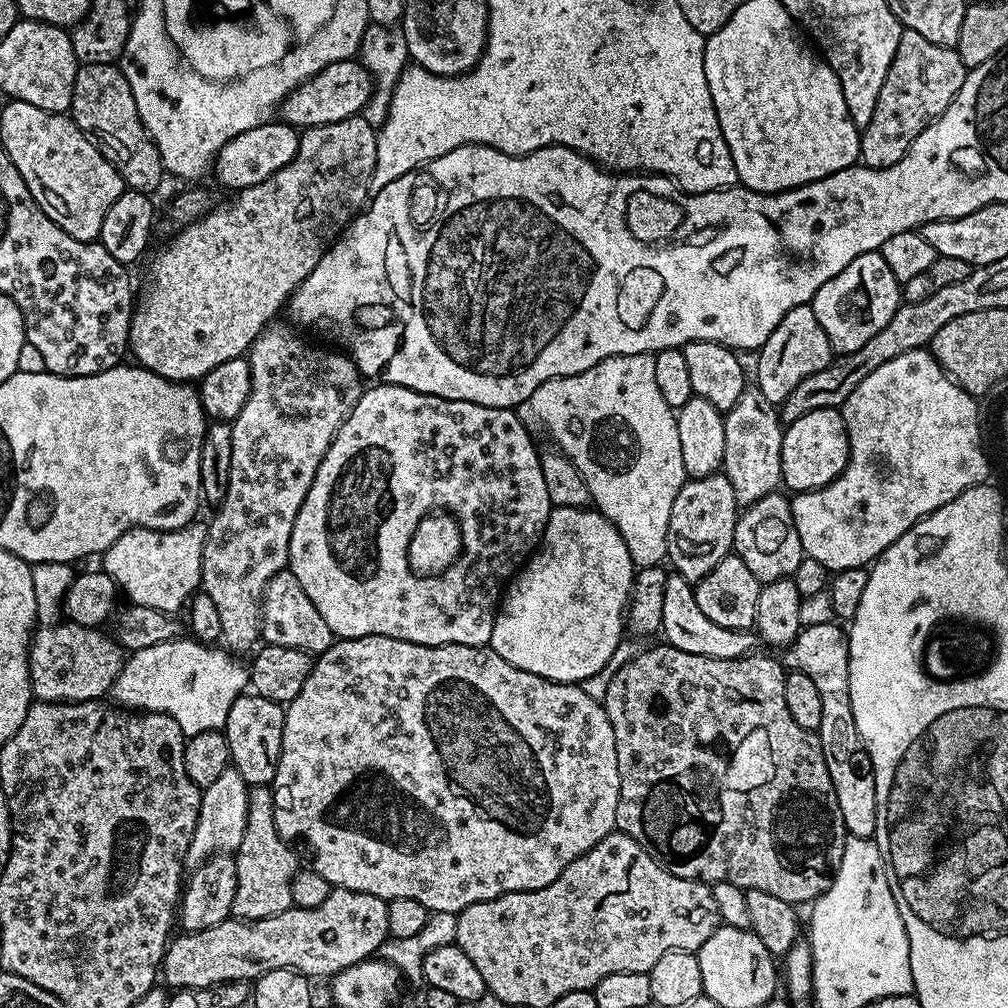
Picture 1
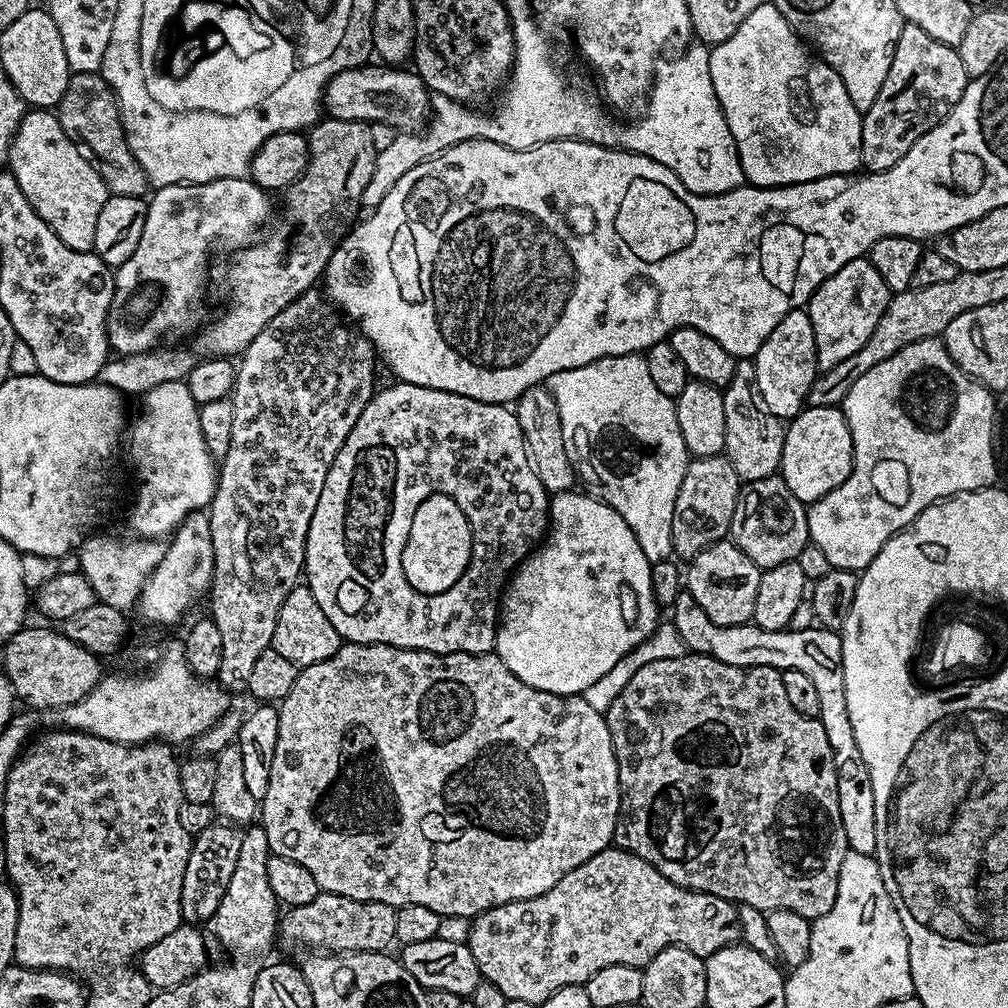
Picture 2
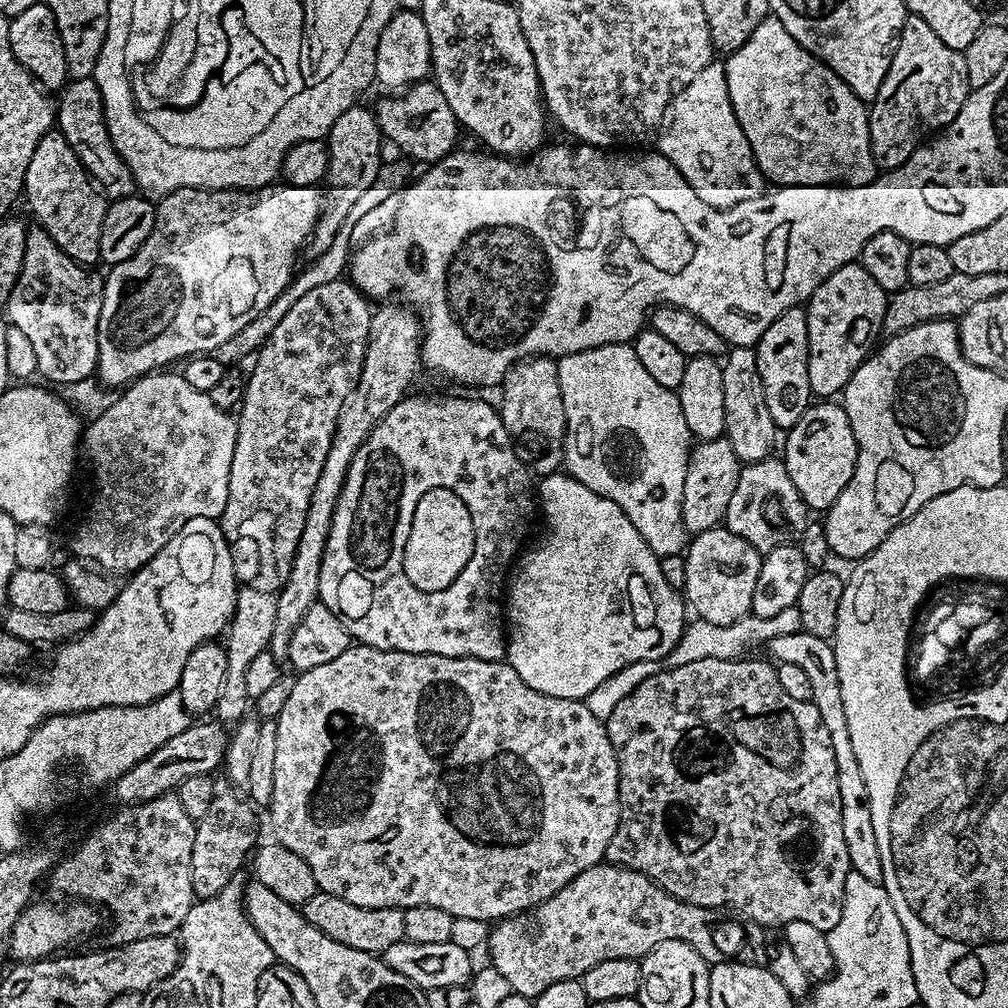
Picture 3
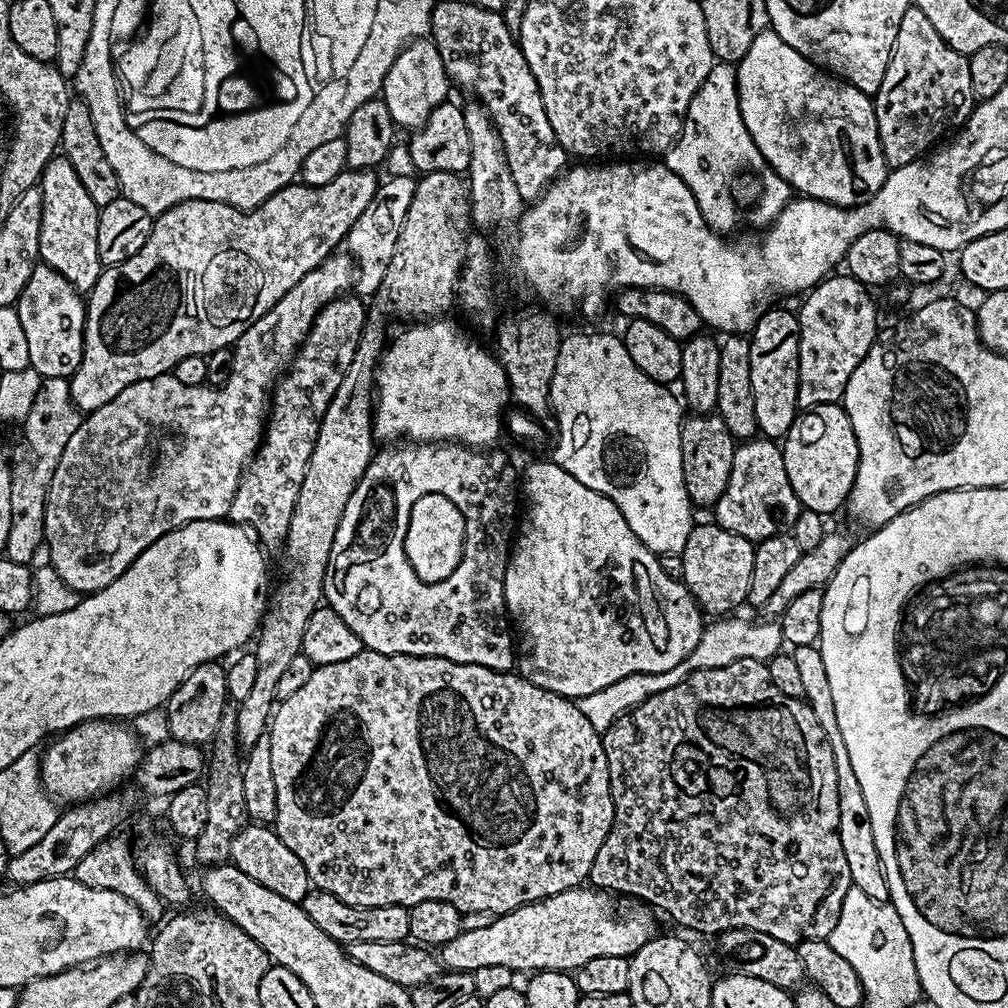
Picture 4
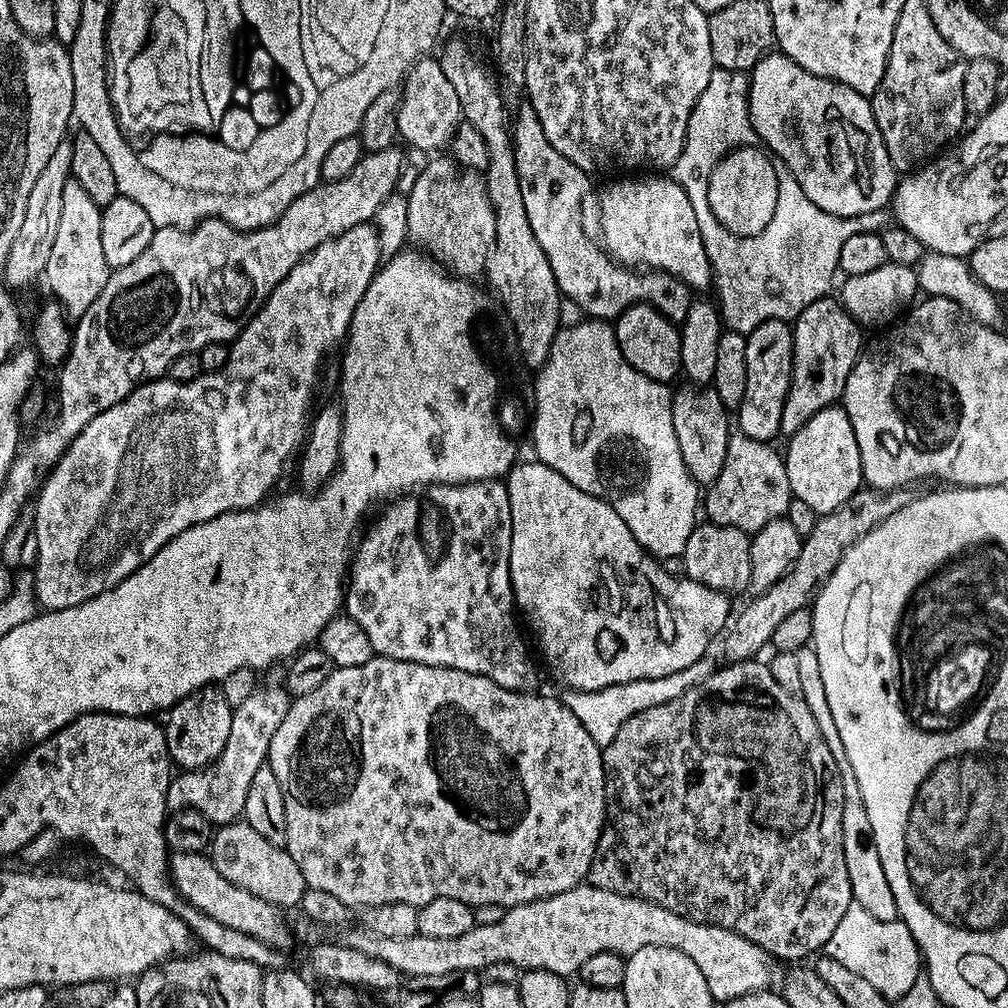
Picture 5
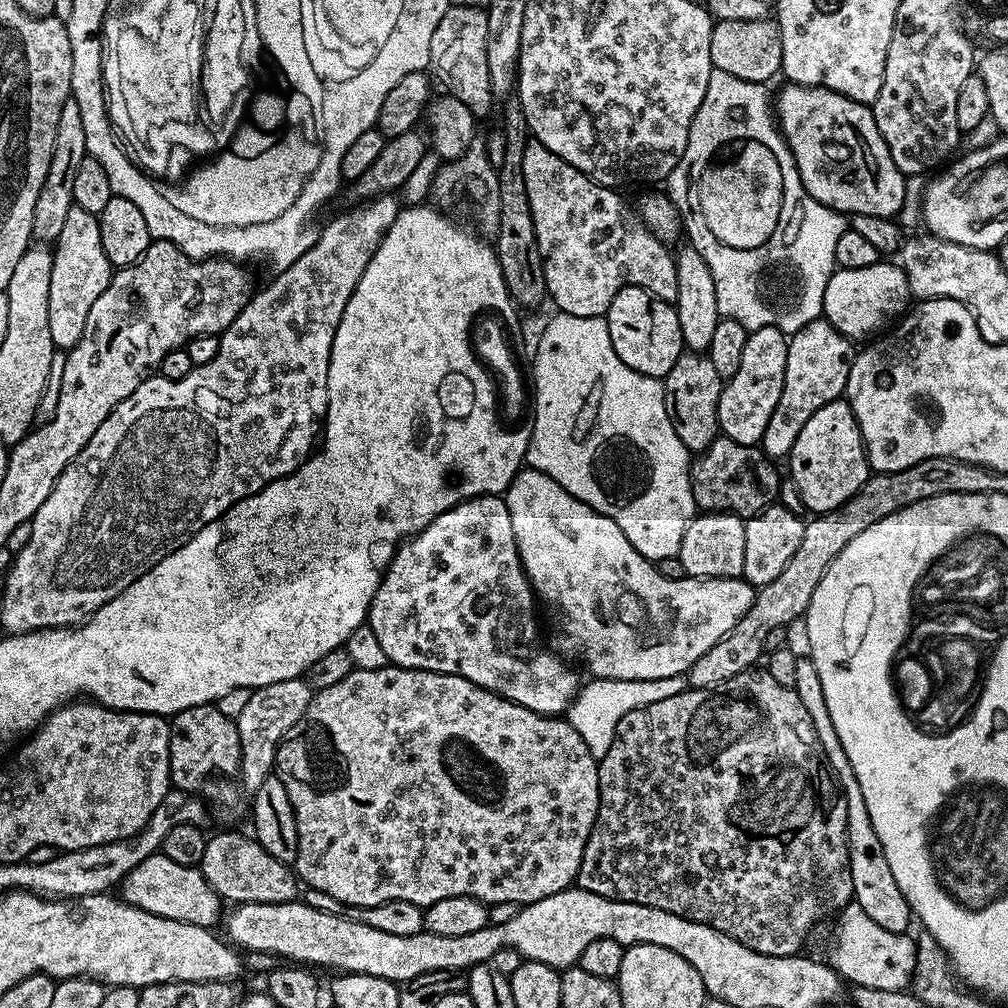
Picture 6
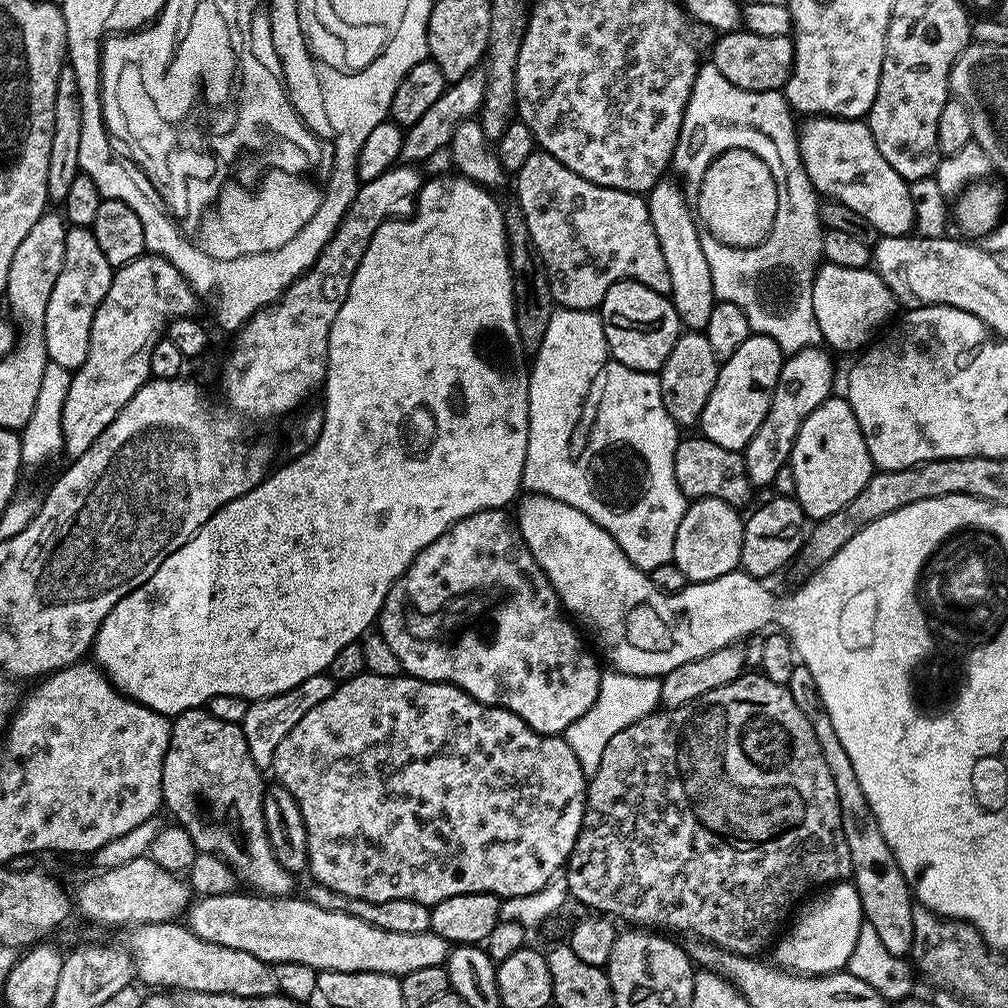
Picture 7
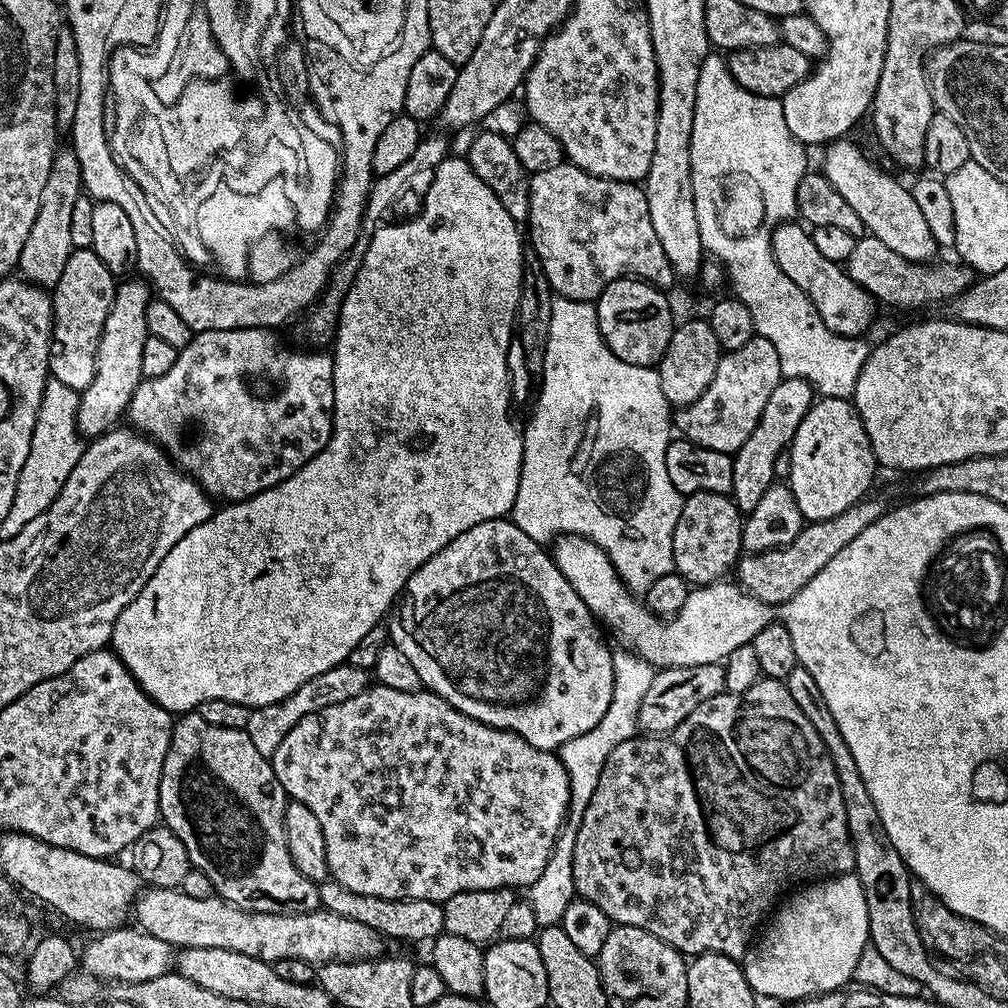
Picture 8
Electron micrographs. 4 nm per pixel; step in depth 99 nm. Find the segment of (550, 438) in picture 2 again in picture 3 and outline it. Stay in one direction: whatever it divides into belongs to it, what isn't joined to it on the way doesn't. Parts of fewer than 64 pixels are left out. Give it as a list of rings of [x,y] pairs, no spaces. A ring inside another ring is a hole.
[[[534,356],[531,360],[519,360],[504,376],[498,411],[502,422],[513,434],[529,432],[544,443],[544,453],[536,460],[534,472],[543,478],[561,471],[564,464],[564,432],[566,430],[566,406],[562,402],[562,390],[558,382],[557,361],[547,356]]]

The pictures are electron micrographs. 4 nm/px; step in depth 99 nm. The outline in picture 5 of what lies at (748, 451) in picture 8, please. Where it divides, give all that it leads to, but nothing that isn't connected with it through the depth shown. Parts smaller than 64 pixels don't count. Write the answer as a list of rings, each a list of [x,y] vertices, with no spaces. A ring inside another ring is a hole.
[[[836,298],[816,300],[796,317],[792,329],[792,385],[782,406],[780,423],[780,431],[785,437],[793,436],[818,414],[818,410],[833,407],[843,397],[850,370],[854,370],[862,355],[860,331],[861,325]]]

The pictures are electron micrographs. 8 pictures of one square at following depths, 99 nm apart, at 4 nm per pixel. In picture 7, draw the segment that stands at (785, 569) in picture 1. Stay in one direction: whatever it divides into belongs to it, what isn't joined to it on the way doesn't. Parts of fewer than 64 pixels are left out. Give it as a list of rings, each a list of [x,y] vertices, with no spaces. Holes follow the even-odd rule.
[[[693,434],[689,440],[688,437],[681,439],[676,445],[674,478],[678,478],[678,486],[689,501],[718,498],[740,510],[754,493],[743,455],[734,450],[726,450],[726,446],[718,446],[718,442],[710,442],[699,434]]]

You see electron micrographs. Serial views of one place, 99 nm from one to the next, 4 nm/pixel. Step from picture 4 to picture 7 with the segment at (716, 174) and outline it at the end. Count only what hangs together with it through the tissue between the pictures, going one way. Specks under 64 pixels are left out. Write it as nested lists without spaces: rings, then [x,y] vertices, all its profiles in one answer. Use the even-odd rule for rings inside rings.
[[[711,62],[705,63],[696,73],[690,102],[684,111],[680,141],[676,143],[676,154],[671,162],[671,167],[680,171],[681,181],[691,180],[697,185],[704,180],[704,176],[700,174],[700,162],[712,160],[716,152],[728,146],[734,146],[734,152],[750,154],[752,158],[762,162],[764,168],[768,168],[772,176],[776,202],[774,202],[774,216],[766,234],[754,244],[732,244],[726,240],[700,241],[702,254],[706,254],[706,262],[710,265],[710,278],[714,282],[714,294],[717,301],[734,302],[734,306],[738,306],[746,314],[749,329],[761,336],[774,338],[774,342],[778,342],[780,351],[785,354],[801,352],[803,348],[819,345],[822,340],[814,318],[812,283],[824,254],[822,242],[825,229],[820,223],[821,201],[804,169],[804,163],[800,157],[798,128],[795,123],[792,125],[792,119],[794,119],[794,113],[788,107],[783,91],[742,90],[734,86],[734,82],[726,82],[726,78],[718,74],[718,70]]]

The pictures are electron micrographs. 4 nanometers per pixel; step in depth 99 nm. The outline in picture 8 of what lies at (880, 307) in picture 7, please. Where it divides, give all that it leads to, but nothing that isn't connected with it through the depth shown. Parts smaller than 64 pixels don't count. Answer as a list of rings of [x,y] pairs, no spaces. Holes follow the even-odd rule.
[[[789,222],[779,224],[772,231],[772,253],[786,278],[810,298],[814,310],[826,322],[829,333],[833,336],[855,336],[857,338],[865,335],[864,331],[872,324],[876,316],[877,301],[858,282],[848,277],[847,271],[841,265],[830,262],[830,258],[822,258],[818,246],[814,246],[811,231],[803,223]]]

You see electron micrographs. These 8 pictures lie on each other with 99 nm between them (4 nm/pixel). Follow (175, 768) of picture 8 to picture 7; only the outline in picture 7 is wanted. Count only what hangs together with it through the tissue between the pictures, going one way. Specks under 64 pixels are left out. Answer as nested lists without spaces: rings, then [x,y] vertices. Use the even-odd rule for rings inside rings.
[[[203,707],[191,708],[171,721],[172,733],[168,739],[166,758],[162,766],[162,801],[165,809],[172,811],[171,819],[194,838],[197,852],[220,856],[232,868],[241,885],[249,884],[253,893],[261,896],[288,898],[296,888],[297,877],[287,872],[276,857],[268,837],[266,815],[266,783],[261,768],[256,765],[248,749],[241,725],[222,722]]]

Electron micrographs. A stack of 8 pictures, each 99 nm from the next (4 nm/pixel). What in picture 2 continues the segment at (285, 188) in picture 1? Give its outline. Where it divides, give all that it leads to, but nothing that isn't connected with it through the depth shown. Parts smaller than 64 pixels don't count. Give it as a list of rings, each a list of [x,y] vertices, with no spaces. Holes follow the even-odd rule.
[[[324,118],[307,133],[307,138],[308,165],[304,173],[288,185],[283,193],[284,209],[281,210],[280,217],[279,212],[275,217],[276,225],[274,220],[259,239],[233,255],[236,257],[228,268],[228,309],[200,332],[200,344],[204,347],[205,357],[232,358],[243,353],[250,342],[254,342],[254,338],[262,334],[262,326],[266,326],[266,322],[270,322],[274,314],[286,310],[286,306],[298,299],[303,292],[313,291],[323,277],[334,250],[353,227],[357,219],[356,212],[361,211],[362,190],[366,190],[370,174],[374,174],[377,154],[369,125],[363,120]]]

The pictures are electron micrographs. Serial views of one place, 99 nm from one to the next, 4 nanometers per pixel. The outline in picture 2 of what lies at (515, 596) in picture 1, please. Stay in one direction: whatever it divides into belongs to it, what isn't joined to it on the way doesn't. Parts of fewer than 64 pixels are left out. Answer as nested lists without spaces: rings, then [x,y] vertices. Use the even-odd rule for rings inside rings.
[[[573,490],[551,497],[546,543],[520,561],[502,593],[496,625],[494,652],[500,661],[526,686],[559,696],[579,696],[586,686],[598,682],[614,662],[654,634],[662,612],[652,586],[653,561],[642,554],[634,530],[610,505],[595,495],[587,495]]]

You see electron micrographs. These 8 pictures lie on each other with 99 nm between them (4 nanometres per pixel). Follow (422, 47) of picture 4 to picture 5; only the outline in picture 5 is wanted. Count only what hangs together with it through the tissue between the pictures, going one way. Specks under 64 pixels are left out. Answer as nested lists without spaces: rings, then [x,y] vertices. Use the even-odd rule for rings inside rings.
[[[425,58],[417,60],[408,69],[400,92],[400,105],[396,115],[396,130],[399,139],[409,149],[417,148],[427,154],[436,154],[447,149],[452,143],[456,129],[460,127],[462,117],[458,94],[454,94],[454,85],[446,79],[439,59]]]

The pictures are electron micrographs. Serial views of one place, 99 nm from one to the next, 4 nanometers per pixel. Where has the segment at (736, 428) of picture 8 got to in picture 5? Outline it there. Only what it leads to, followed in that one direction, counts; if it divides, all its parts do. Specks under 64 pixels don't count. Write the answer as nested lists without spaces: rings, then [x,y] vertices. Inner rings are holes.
[[[767,320],[758,325],[753,332],[747,333],[746,394],[742,394],[742,402],[734,416],[735,423],[736,420],[740,423],[739,435],[765,442],[775,441],[775,436],[781,435],[782,406],[786,402],[786,394],[792,385],[792,351],[794,350],[792,329],[793,325],[787,320]]]

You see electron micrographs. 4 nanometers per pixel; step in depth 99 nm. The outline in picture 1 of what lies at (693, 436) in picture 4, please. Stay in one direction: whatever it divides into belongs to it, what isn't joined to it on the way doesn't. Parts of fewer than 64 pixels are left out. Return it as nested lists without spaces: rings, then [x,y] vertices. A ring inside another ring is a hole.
[[[723,471],[709,476],[693,476],[685,479],[684,485],[678,490],[678,498],[674,498],[674,506],[670,506],[670,526],[668,527],[668,555],[667,563],[673,564],[675,575],[695,582],[706,578],[722,558],[726,558],[732,551],[734,530],[738,519],[738,505],[734,498],[734,486],[730,486],[730,478],[724,476]]]

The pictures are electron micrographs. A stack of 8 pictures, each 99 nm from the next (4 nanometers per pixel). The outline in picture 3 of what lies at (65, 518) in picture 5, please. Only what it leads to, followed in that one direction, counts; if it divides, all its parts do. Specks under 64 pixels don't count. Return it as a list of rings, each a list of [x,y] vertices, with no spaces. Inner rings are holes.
[[[157,370],[149,375],[141,376],[138,380],[133,380],[117,395],[115,402],[101,416],[95,417],[92,424],[83,429],[82,432],[82,456],[88,459],[88,468],[92,471],[92,501],[88,504],[88,513],[84,516],[84,521],[76,528],[76,533],[72,536],[72,553],[76,560],[87,562],[95,566],[101,573],[115,574],[114,572],[124,572],[131,574],[139,570],[190,518],[210,518],[219,521],[220,515],[226,510],[226,498],[228,497],[228,483],[230,482],[230,462],[234,462],[234,446],[236,445],[236,426],[238,420],[231,411],[217,406],[208,397],[208,393],[202,390],[194,390],[190,382],[186,382],[183,375],[172,373],[172,370]]]

